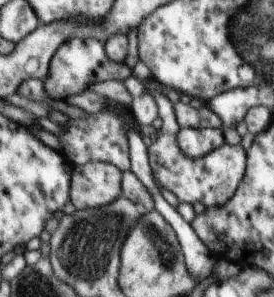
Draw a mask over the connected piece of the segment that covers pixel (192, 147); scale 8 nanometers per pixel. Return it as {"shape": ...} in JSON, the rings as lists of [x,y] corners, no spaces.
{"shape":[[[180,129],[177,141],[182,152],[190,158],[206,156],[221,147],[224,142],[222,129]]]}

